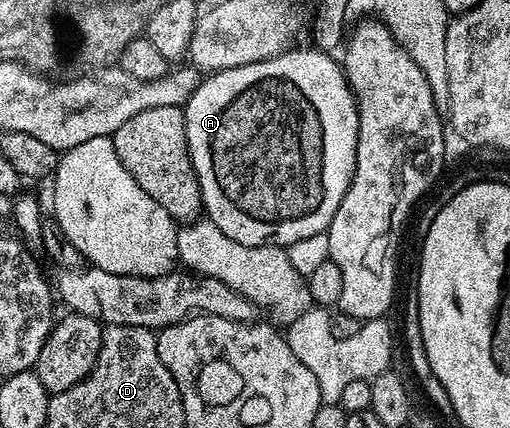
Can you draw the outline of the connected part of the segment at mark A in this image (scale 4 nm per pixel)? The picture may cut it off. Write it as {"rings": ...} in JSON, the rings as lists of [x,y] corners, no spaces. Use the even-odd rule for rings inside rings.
{"rings":[[[308,46],[300,52],[288,50],[268,60],[212,72],[206,78],[200,79],[197,90],[193,90],[186,104],[182,105],[187,149],[189,158],[193,162],[193,170],[197,174],[199,196],[203,200],[202,211],[206,219],[215,223],[224,236],[235,242],[241,242],[244,246],[286,249],[293,242],[301,242],[301,238],[310,238],[312,234],[326,232],[327,227],[333,222],[333,214],[337,214],[341,206],[341,198],[345,198],[355,173],[359,115],[355,105],[355,96],[347,86],[347,79],[343,76],[340,61],[336,57],[334,60],[331,56],[334,55]]]}

